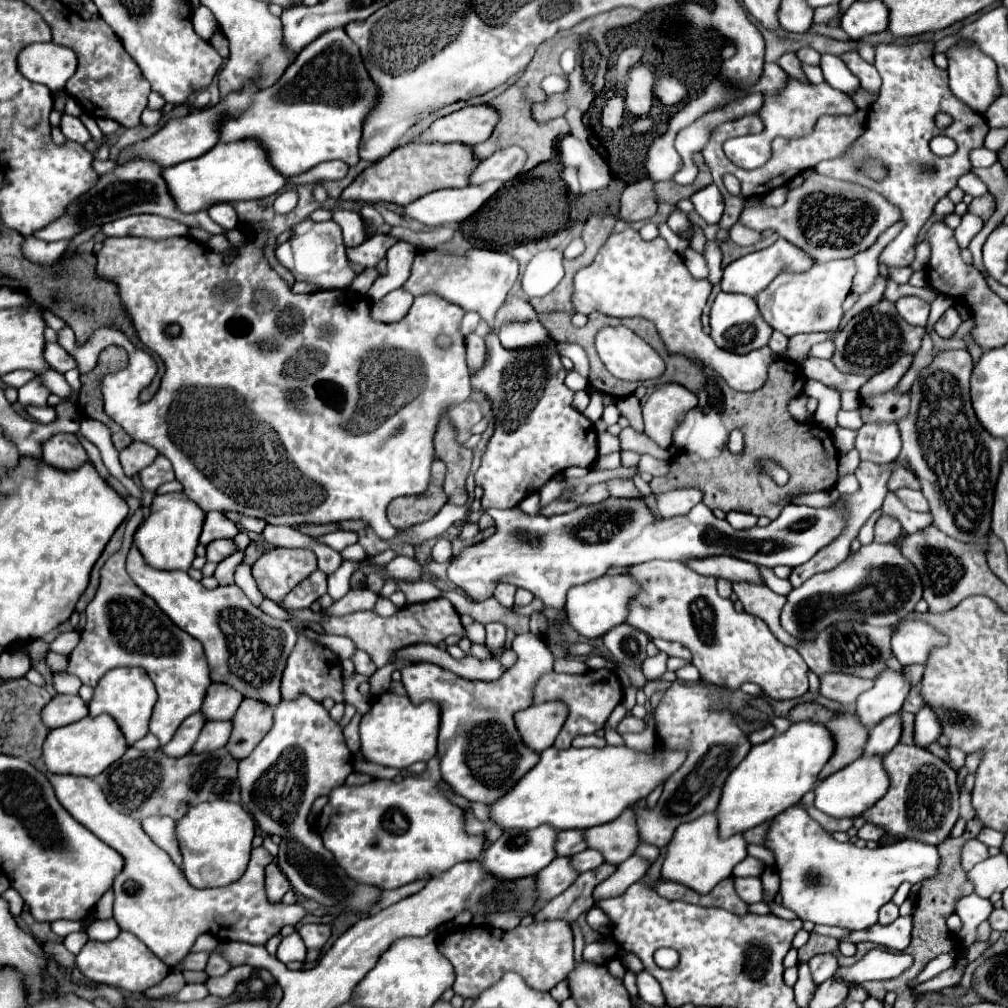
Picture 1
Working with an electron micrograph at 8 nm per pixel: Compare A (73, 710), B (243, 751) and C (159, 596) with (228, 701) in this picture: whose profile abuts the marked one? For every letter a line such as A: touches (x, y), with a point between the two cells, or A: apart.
A: apart
B: touches (237, 709)
C: touches (231, 686)

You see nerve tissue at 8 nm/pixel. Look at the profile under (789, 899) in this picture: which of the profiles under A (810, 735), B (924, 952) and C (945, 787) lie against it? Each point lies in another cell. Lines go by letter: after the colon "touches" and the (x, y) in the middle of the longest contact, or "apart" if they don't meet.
A: touches (784, 810)
B: touches (938, 866)
C: touches (909, 839)

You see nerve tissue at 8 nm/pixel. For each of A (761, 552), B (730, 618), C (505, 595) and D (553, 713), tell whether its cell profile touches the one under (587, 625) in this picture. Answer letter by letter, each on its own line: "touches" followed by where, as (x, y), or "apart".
A: touches (580, 584)
B: touches (638, 594)
C: apart
D: apart

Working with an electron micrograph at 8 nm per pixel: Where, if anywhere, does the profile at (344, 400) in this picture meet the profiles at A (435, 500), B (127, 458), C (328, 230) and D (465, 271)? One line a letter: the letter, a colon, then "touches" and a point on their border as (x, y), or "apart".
A: touches (410, 495)
B: touches (148, 444)
C: touches (333, 288)
D: touches (443, 298)

